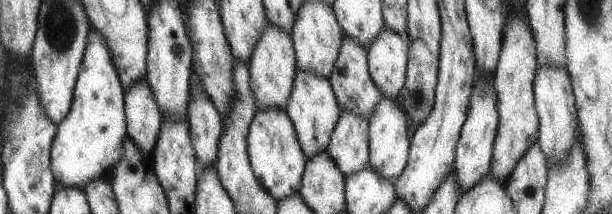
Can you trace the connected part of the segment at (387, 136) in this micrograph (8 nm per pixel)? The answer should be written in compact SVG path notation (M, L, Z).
M380 92L380 100L376 102L370 118L367 120L368 126L368 167L372 169L374 174L386 178L386 180L395 181L404 166L406 166L409 141L406 136L407 116L403 114L403 109L396 106L393 98L386 98Z

